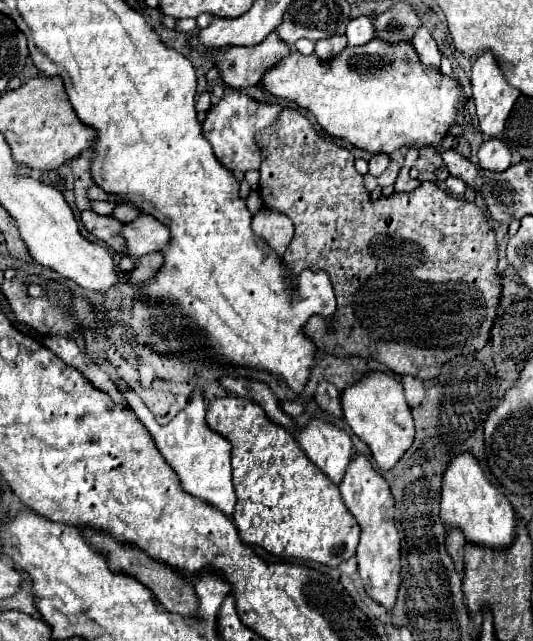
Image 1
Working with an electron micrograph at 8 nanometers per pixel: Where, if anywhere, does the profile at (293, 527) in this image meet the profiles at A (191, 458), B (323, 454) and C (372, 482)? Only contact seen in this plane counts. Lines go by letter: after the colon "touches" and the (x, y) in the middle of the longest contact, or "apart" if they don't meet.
A: touches (230, 455)
B: touches (314, 461)
C: touches (353, 517)

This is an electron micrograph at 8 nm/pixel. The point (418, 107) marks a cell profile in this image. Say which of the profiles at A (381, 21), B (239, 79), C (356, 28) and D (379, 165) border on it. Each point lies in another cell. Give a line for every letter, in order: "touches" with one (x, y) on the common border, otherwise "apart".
A: touches (390, 44)
B: touches (275, 63)
C: touches (361, 44)
D: touches (380, 153)

